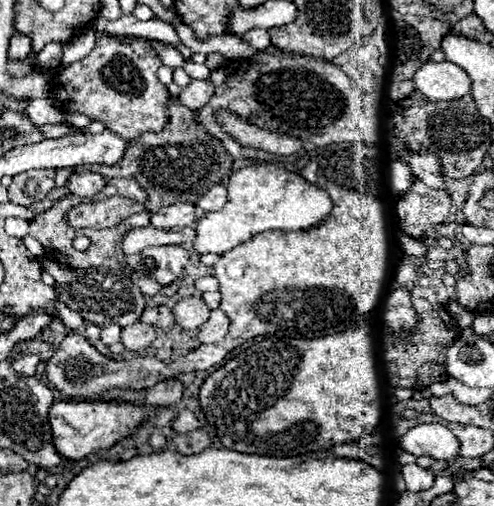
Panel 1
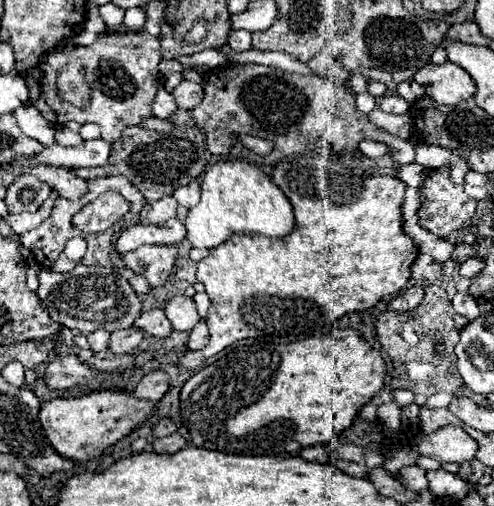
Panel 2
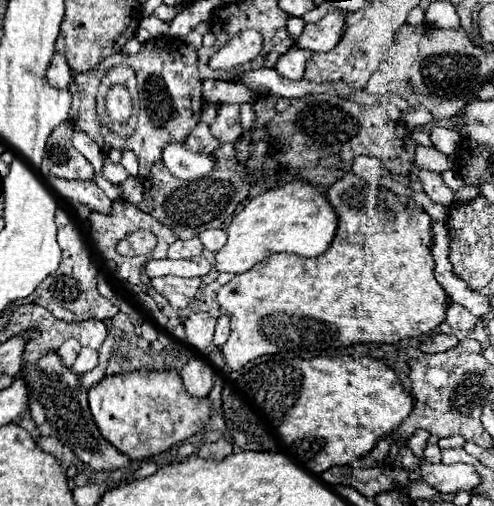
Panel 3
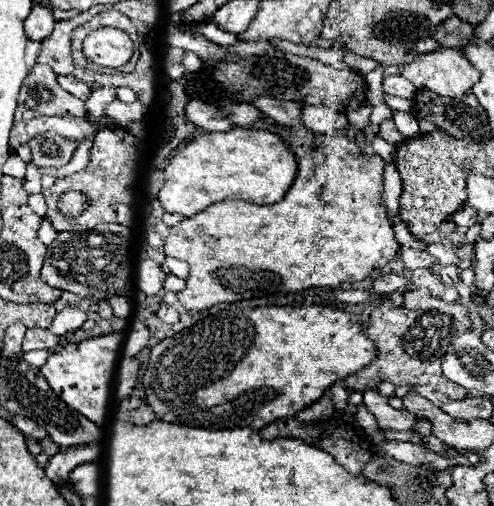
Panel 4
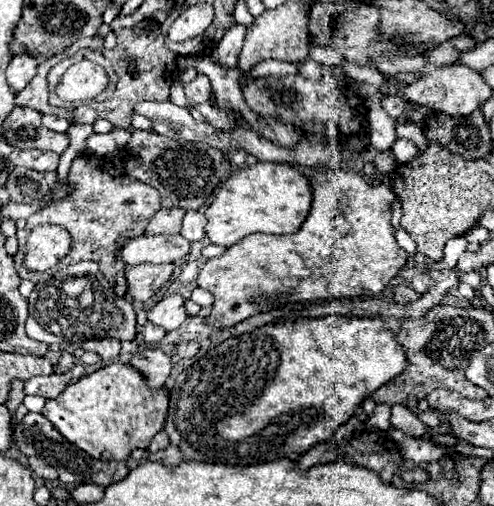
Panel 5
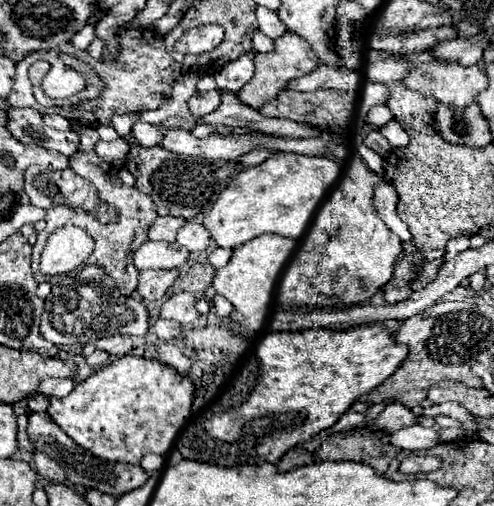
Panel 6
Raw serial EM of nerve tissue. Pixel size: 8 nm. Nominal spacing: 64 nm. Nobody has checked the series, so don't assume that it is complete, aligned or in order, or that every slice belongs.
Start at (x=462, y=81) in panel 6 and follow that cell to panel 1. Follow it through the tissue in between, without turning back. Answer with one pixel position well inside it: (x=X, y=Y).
(x=444, y=82)

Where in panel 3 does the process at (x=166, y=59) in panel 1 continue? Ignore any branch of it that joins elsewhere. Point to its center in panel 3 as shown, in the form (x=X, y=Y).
(x=230, y=91)

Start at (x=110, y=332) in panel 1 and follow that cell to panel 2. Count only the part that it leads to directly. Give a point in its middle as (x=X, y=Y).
(x=99, y=339)

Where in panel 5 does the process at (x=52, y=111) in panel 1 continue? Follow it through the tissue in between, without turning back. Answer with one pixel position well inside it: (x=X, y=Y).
(x=54, y=122)

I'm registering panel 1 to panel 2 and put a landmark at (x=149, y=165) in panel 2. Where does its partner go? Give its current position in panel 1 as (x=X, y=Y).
(x=163, y=171)

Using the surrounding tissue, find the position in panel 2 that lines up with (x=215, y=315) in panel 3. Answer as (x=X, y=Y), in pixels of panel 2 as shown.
(x=195, y=297)

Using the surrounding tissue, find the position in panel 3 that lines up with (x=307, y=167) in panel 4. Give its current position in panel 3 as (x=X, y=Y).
(x=349, y=218)

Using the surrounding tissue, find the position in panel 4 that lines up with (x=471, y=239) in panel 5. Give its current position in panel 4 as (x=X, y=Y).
(x=464, y=221)

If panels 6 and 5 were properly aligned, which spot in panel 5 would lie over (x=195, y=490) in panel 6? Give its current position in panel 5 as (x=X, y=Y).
(x=198, y=492)

